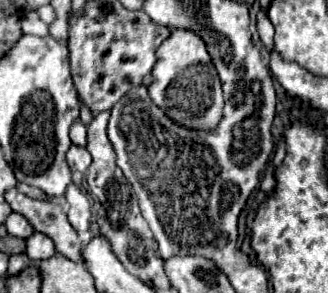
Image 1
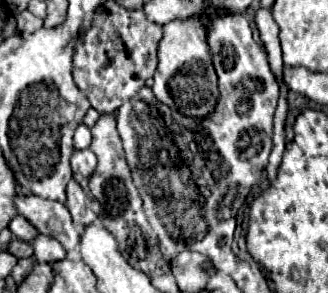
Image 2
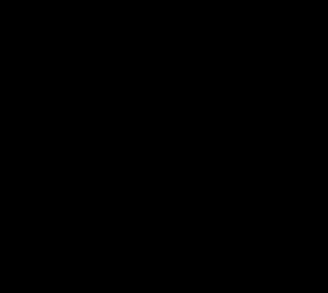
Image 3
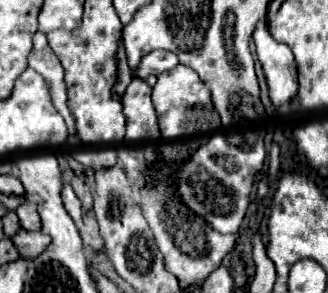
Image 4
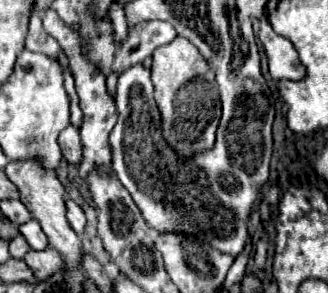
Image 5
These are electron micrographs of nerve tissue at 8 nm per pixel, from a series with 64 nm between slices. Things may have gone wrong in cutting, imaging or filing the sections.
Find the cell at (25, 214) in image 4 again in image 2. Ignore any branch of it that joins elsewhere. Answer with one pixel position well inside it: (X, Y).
(48, 250)

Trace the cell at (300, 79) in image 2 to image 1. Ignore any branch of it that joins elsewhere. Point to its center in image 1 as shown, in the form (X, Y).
(326, 94)

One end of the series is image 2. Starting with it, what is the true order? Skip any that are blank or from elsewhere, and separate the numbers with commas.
2, 1, 5, 4

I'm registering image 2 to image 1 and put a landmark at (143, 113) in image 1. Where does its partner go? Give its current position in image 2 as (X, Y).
(151, 109)

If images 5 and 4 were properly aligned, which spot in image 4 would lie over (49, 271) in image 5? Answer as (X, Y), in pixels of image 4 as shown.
(44, 258)

